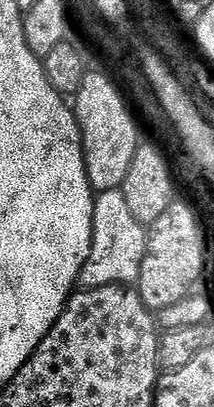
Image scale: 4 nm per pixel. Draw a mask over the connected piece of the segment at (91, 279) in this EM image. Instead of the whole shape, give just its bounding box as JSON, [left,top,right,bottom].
[79,189,147,290]

